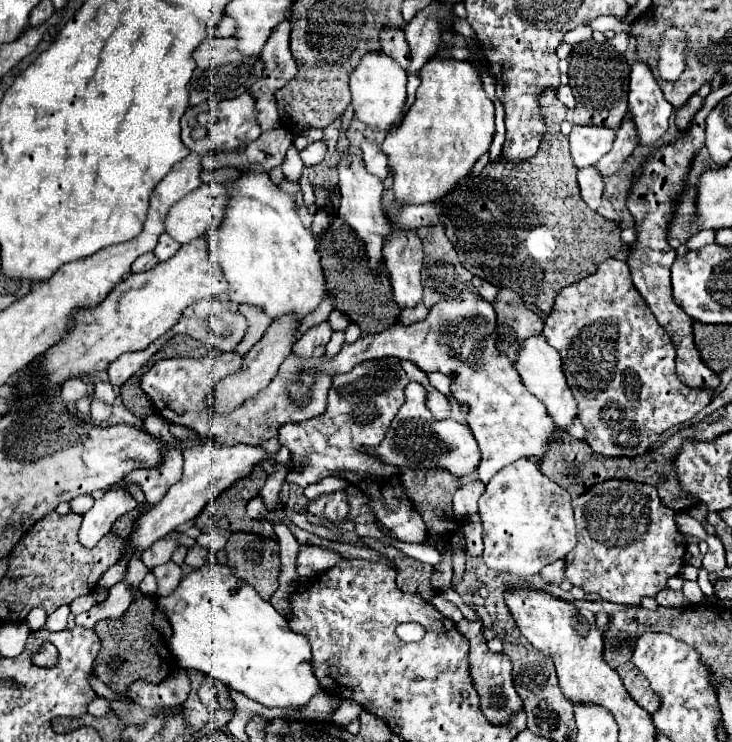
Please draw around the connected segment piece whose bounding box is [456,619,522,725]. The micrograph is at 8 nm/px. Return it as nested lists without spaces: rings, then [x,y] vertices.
[[[462,619],[458,625],[458,631],[468,637],[470,641],[470,677],[474,681],[474,687],[480,695],[480,709],[484,713],[484,717],[492,723],[492,725],[508,725],[508,721],[522,709],[522,699],[518,697],[518,693],[514,691],[512,685],[512,665],[510,659],[504,653],[492,653],[486,647],[486,639],[482,633],[482,623],[472,623]]]

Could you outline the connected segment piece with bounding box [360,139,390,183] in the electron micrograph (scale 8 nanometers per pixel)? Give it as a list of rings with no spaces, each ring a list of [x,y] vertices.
[[[368,139],[360,145],[360,149],[364,153],[362,159],[364,159],[364,165],[366,165],[366,171],[376,175],[384,183],[390,171],[388,171],[388,159],[384,157],[382,149],[374,141],[368,141]]]

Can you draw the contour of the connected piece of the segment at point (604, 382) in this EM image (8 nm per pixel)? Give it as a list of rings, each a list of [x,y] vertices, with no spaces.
[[[606,259],[596,269],[596,273],[564,287],[558,293],[552,313],[544,323],[542,335],[562,357],[562,369],[568,379],[568,387],[578,401],[578,419],[586,427],[586,443],[600,455],[644,455],[666,429],[690,421],[710,403],[710,393],[706,389],[704,395],[698,395],[700,389],[686,387],[678,379],[674,367],[674,345],[668,333],[664,333],[664,329],[658,325],[642,295],[636,291],[626,261]]]

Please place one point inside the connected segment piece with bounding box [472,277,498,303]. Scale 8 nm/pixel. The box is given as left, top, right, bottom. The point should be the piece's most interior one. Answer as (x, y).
(489, 292)

